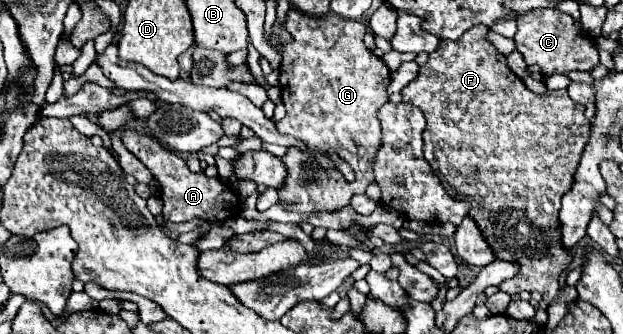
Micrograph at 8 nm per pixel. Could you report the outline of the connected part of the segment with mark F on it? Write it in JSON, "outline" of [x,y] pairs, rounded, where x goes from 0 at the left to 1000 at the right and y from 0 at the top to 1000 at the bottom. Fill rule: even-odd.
{"outline":[[[769,72],[730,126],[708,120],[705,144],[689,162],[685,192],[673,204],[673,228],[682,234],[673,240],[669,228],[647,263],[647,305],[673,317],[685,353],[679,395],[682,479],[705,527],[717,581],[753,605],[753,647],[769,677],[795,769],[833,796],[833,814],[820,838],[804,844],[801,865],[820,886],[836,868],[865,874],[872,898],[884,910],[897,880],[897,826],[920,778],[920,760],[900,725],[900,587],[917,563],[923,503],[945,419],[949,371],[939,353],[939,317],[920,305],[910,269],[891,269],[872,287],[846,269],[817,210],[811,168],[778,120],[782,96],[782,78]]]}

